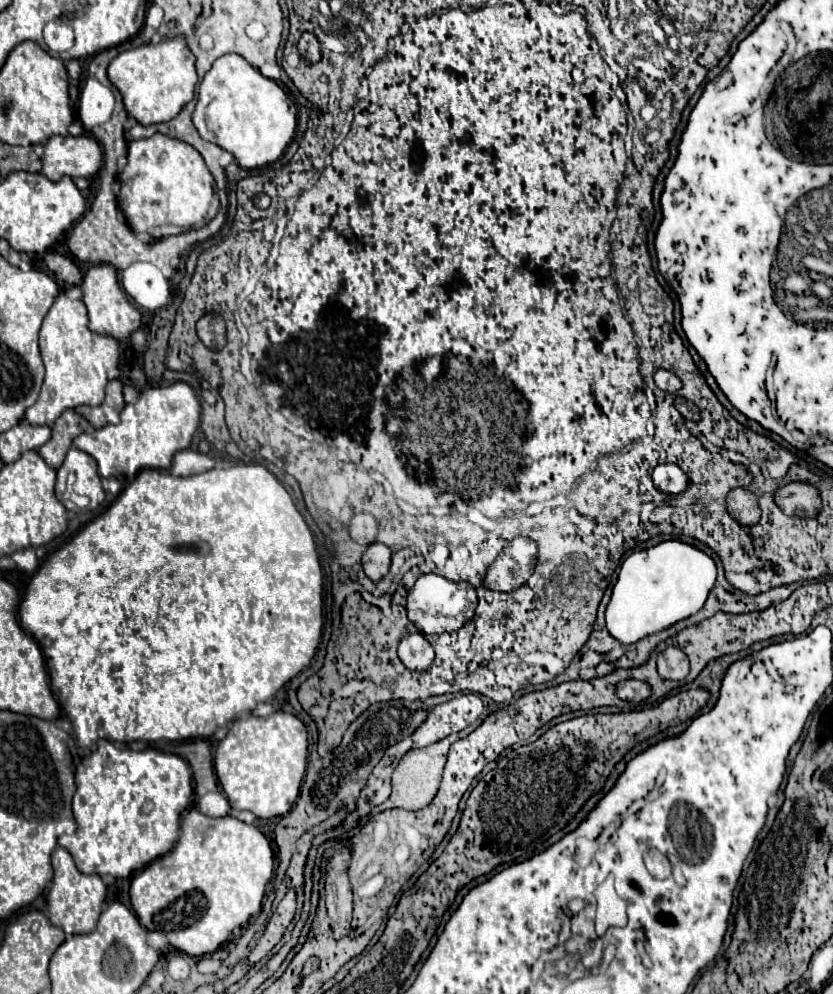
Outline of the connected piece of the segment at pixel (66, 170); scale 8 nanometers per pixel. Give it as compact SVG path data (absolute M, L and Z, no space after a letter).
M52 136L44 144L42 174L52 182L64 176L92 178L102 166L102 150L92 136Z

